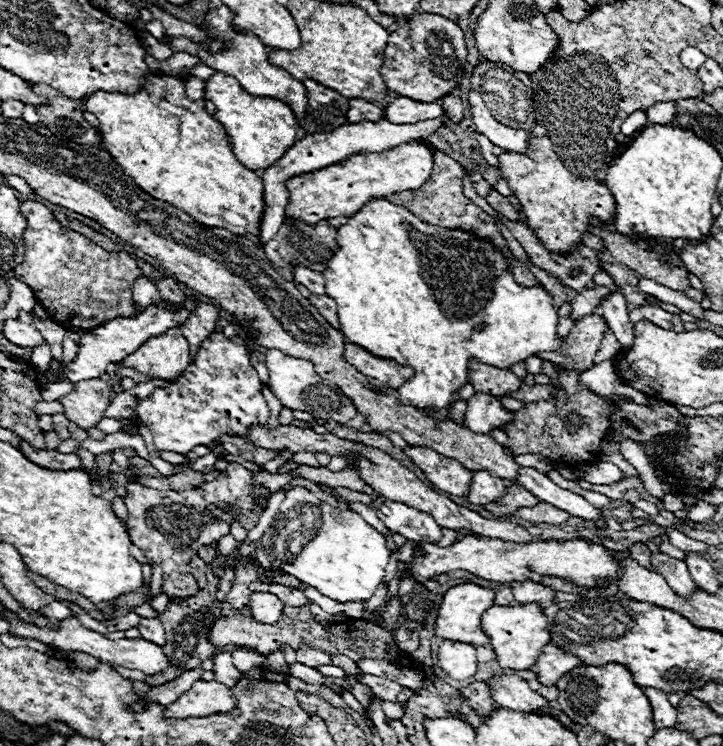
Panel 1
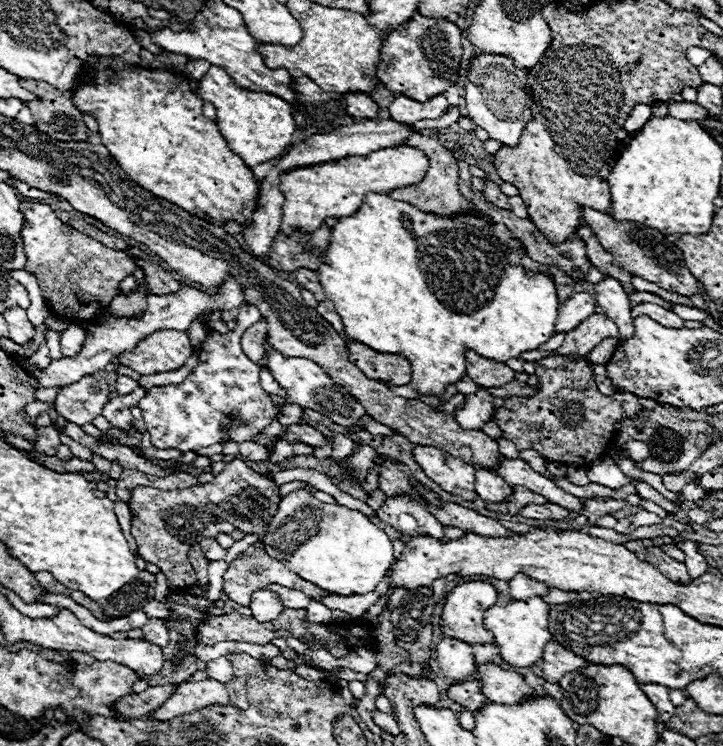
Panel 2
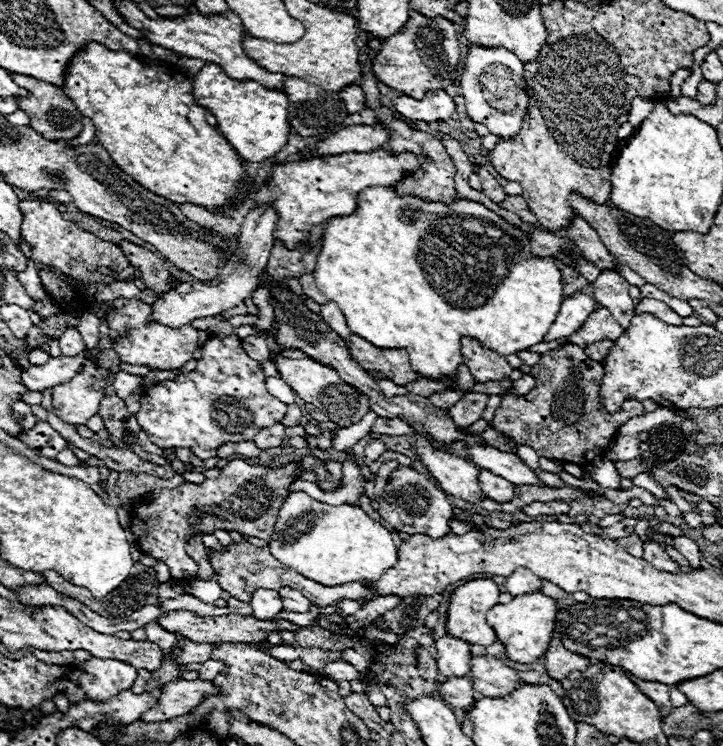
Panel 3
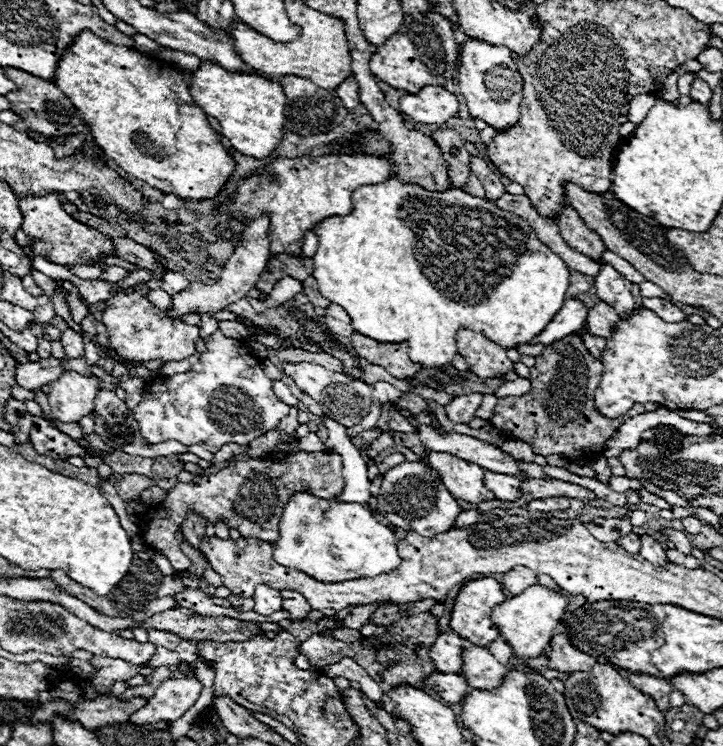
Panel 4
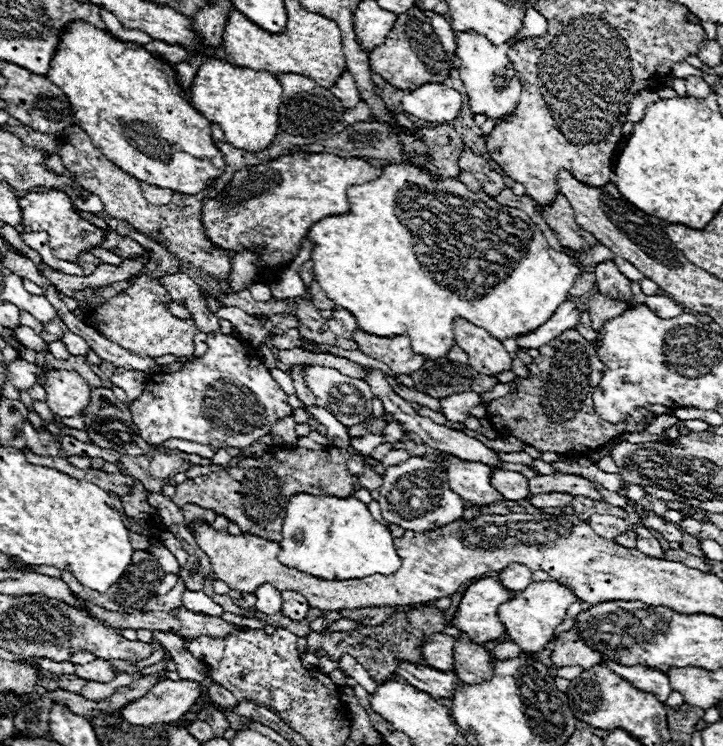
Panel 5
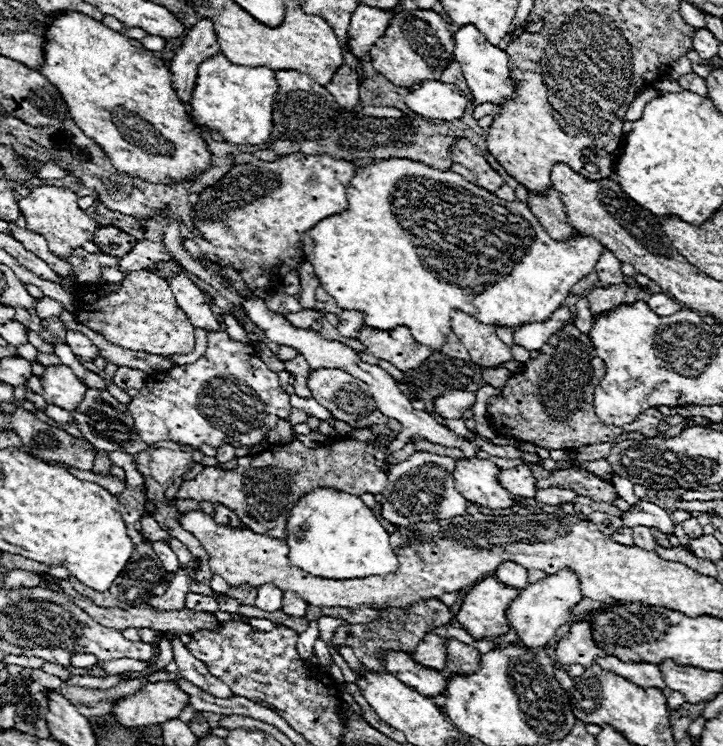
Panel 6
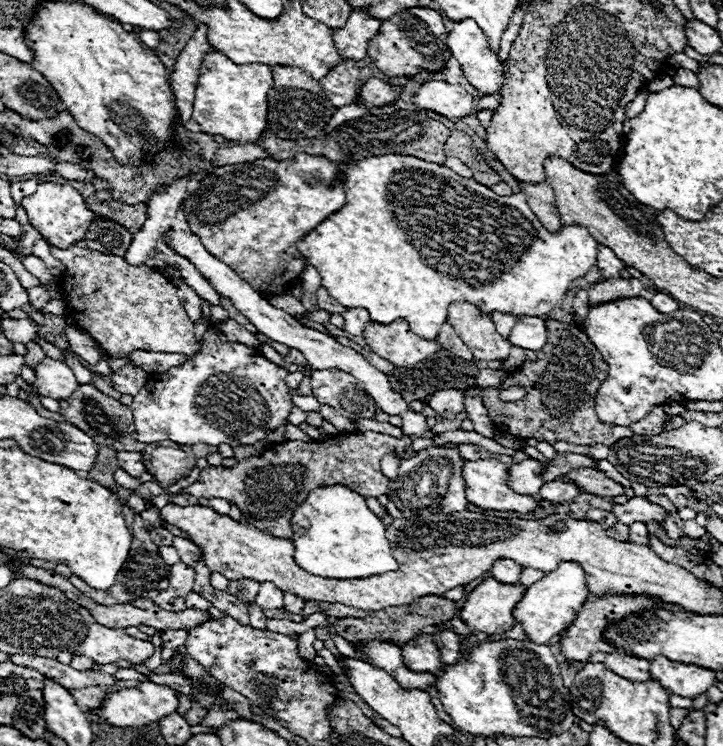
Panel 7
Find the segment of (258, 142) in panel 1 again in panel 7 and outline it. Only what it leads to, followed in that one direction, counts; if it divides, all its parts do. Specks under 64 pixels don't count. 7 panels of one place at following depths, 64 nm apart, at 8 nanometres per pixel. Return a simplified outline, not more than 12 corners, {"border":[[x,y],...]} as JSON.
{"border":[[206,54],[192,118],[256,142],[268,130],[272,68]]}

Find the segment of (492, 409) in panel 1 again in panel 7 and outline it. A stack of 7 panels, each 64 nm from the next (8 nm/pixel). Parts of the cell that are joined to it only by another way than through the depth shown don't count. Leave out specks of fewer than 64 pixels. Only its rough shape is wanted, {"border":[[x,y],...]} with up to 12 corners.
{"border":[[436,392],[428,406],[442,418],[454,420],[464,412],[464,392]]}

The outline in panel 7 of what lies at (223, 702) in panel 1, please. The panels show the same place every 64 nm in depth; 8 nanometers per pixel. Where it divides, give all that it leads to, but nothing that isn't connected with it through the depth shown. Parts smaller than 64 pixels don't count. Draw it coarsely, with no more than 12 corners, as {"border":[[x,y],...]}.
{"border":[[142,682],[108,694],[96,712],[114,726],[160,722],[178,692]]}

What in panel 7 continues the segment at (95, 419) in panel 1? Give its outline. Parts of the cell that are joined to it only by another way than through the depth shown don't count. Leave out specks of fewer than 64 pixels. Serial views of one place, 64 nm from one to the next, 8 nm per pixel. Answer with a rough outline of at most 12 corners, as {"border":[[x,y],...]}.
{"border":[[52,358],[34,368],[42,396],[62,400],[78,390],[72,370]]}

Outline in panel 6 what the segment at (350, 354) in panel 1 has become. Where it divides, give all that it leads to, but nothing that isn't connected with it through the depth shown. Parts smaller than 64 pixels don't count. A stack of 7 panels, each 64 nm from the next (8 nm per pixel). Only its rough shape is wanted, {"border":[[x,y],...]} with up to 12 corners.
{"border":[[406,326],[362,328],[366,352],[398,370],[416,370],[432,350],[418,346]]}

